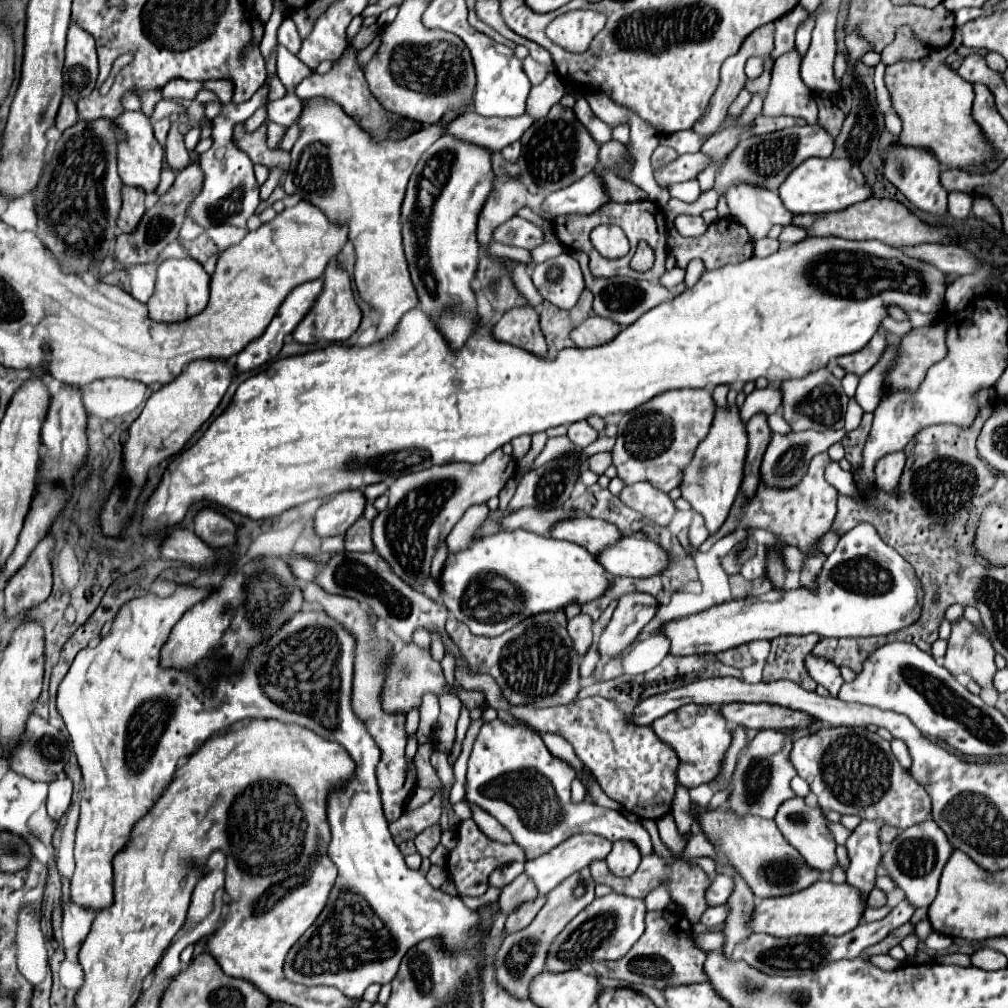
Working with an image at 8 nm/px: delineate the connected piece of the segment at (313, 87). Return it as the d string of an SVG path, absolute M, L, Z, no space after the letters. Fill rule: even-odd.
M351 47L351 55L345 53L345 57L341 55L329 73L325 75L319 75L319 73L311 73L307 79L303 79L299 85L297 85L297 95L299 99L307 99L307 97L331 97L333 101L337 101L343 111L365 131L373 137L373 141L401 141L409 135L415 133L415 129L421 127L419 121L413 121L413 119L407 119L407 117L401 117L401 115L395 115L395 113L389 113L387 109L383 109L379 105L379 101L371 95L369 91L369 85L365 81L365 71L363 67L359 65L359 59L357 59L359 51L355 47ZM395 125L395 127L393 127Z

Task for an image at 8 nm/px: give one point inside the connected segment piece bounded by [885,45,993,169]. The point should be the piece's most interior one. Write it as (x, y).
(934, 103)

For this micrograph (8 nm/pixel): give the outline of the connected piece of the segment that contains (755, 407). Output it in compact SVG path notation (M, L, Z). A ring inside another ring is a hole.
M767 387L767 389L755 389L751 395L747 395L745 403L739 407L739 417L743 423L747 423L755 413L773 415L781 407L781 389L779 387Z

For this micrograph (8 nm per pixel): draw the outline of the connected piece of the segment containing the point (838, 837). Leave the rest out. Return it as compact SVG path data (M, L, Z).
M829 823L829 829L833 831L833 837L835 837L835 841L837 841L837 845L845 845L845 841L847 841L847 837L851 835L851 831L849 831L847 827L843 827L841 823Z

